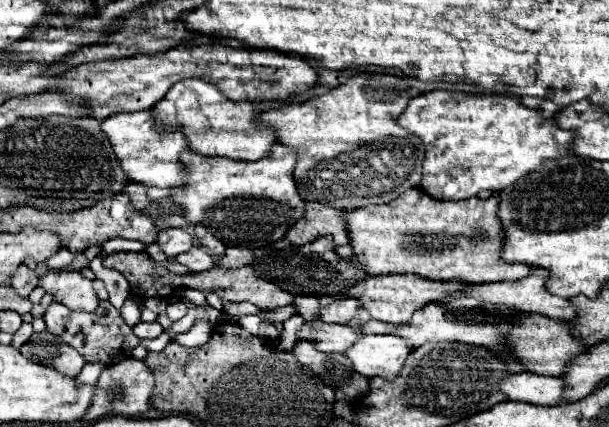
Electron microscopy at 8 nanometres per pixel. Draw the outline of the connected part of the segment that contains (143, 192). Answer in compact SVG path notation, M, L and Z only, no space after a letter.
M129 183L123 191L131 197L135 209L139 209L139 211L151 209L151 201L149 201L149 197L147 197L147 187L143 187L141 183Z

